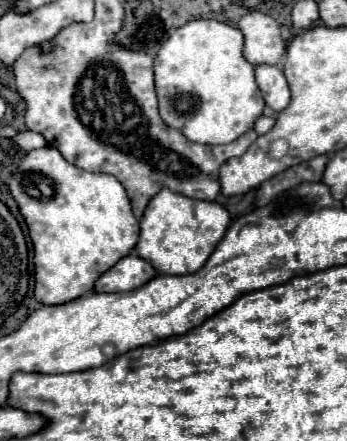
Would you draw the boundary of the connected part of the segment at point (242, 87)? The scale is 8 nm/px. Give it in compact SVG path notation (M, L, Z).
M192 20L178 28L154 58L154 80L160 106L160 118L180 130L190 142L200 144L228 144L248 132L262 116L264 98L254 78L254 66L244 58L244 34L226 22L218 20Z

